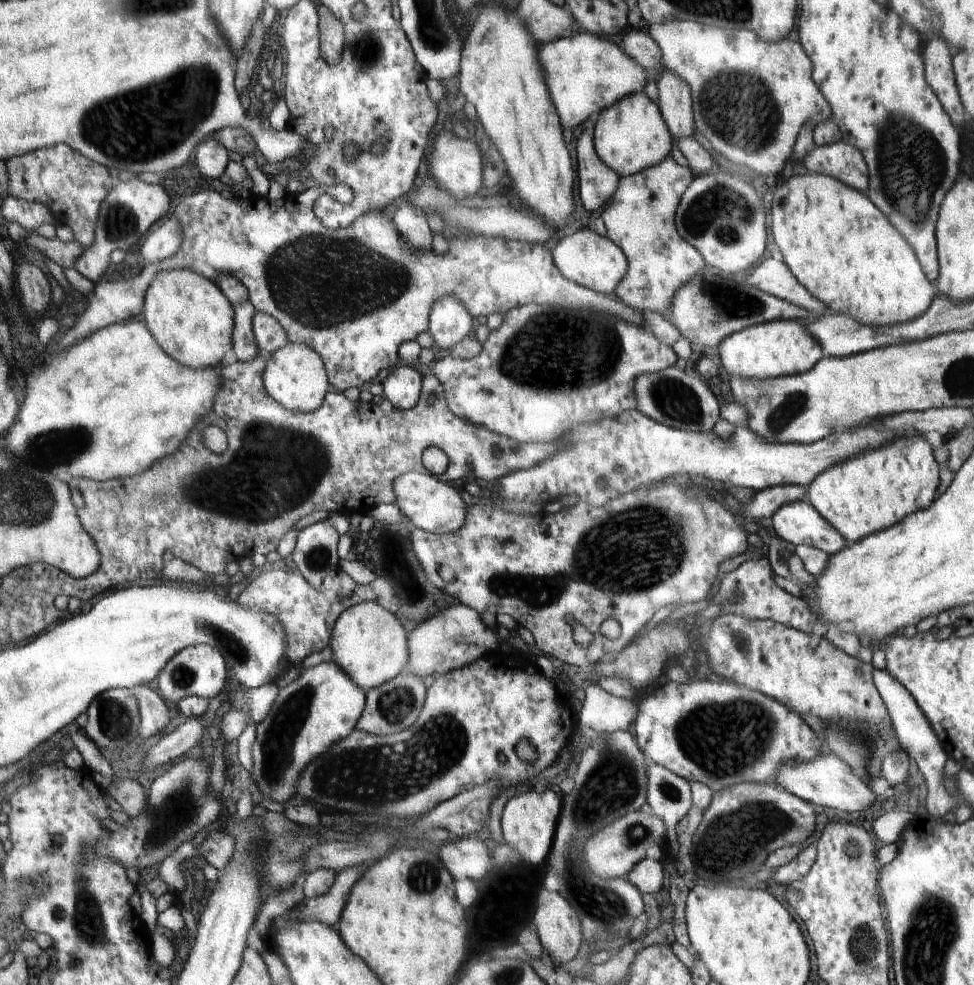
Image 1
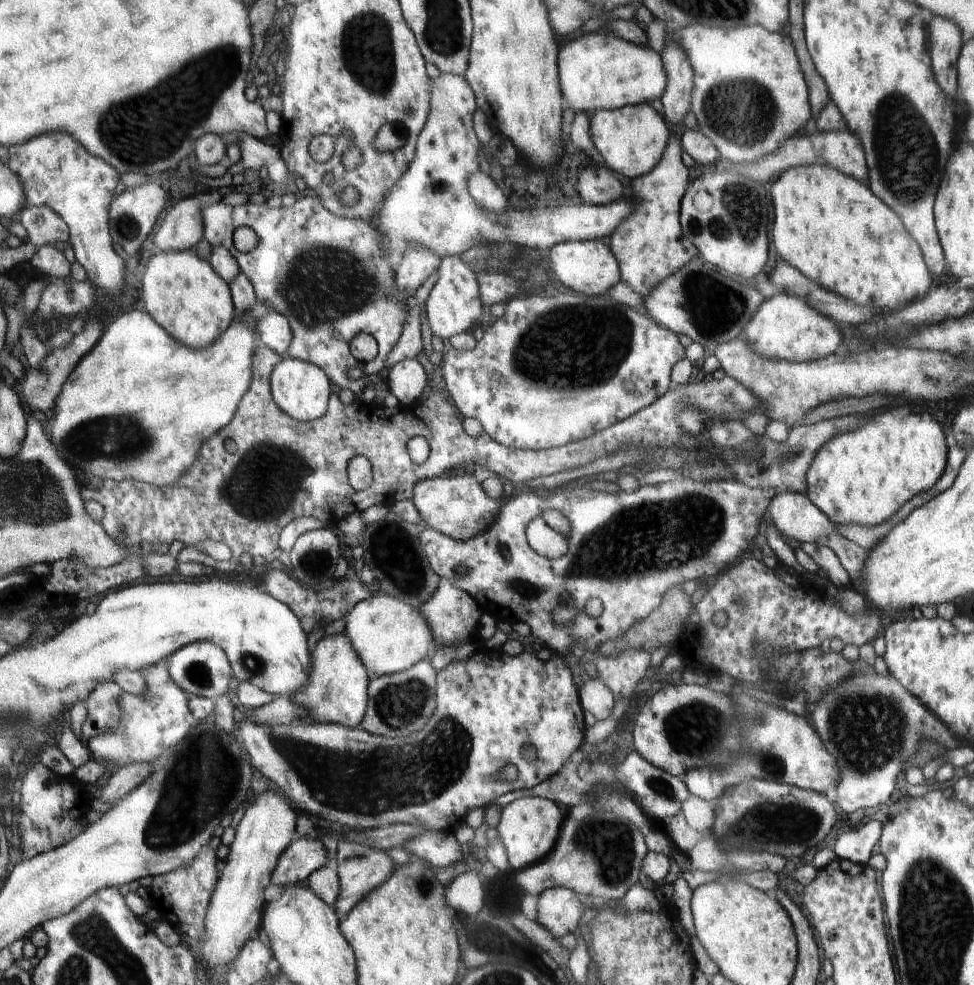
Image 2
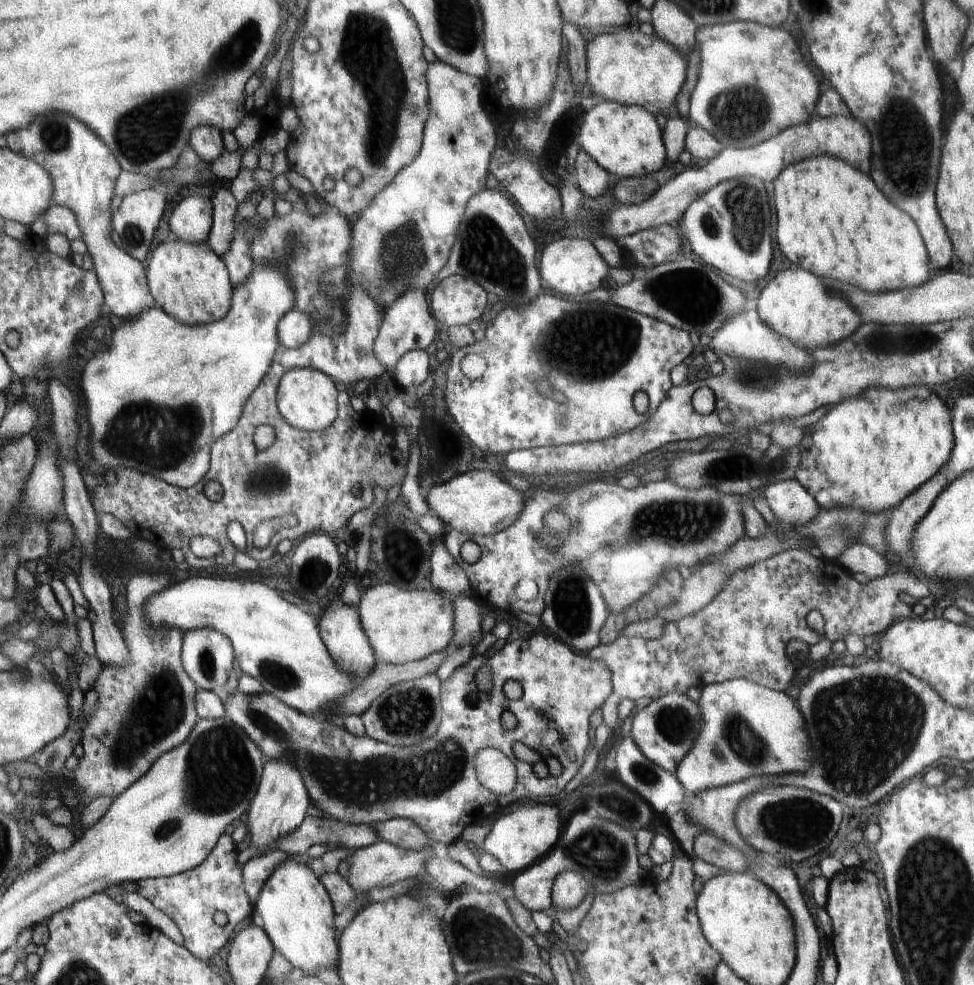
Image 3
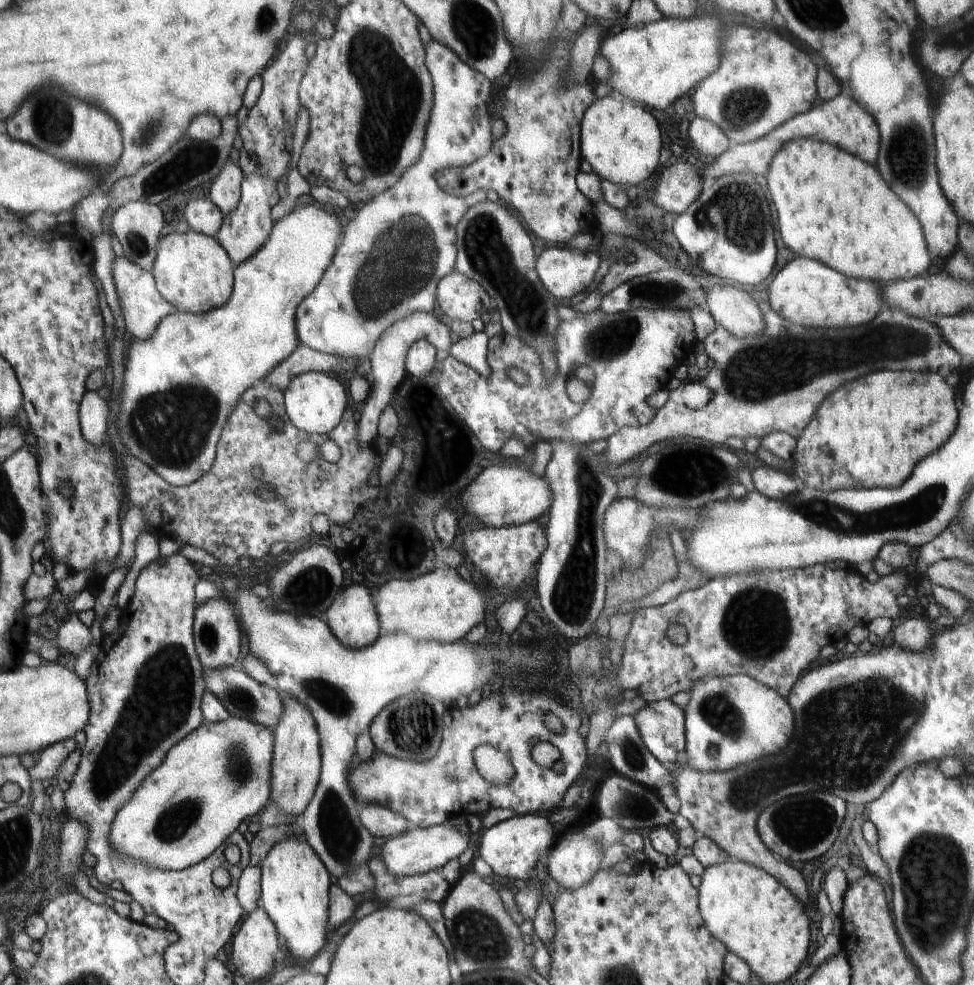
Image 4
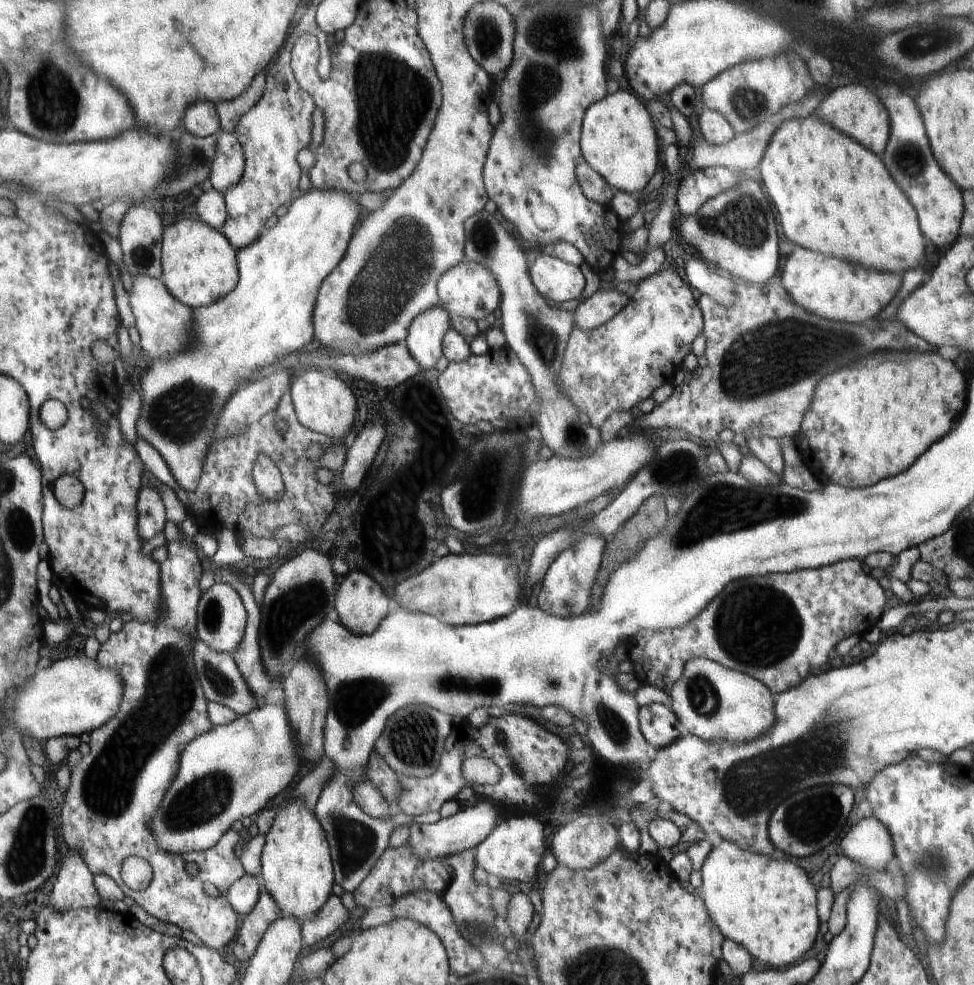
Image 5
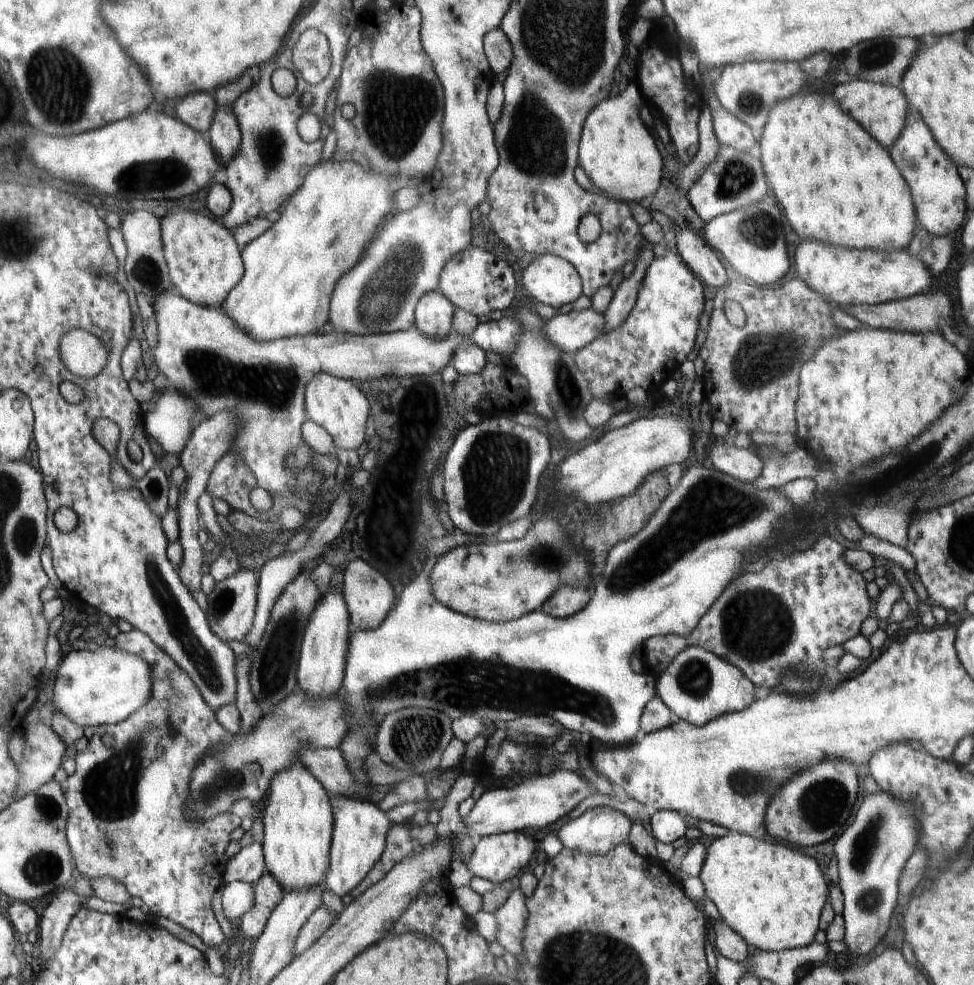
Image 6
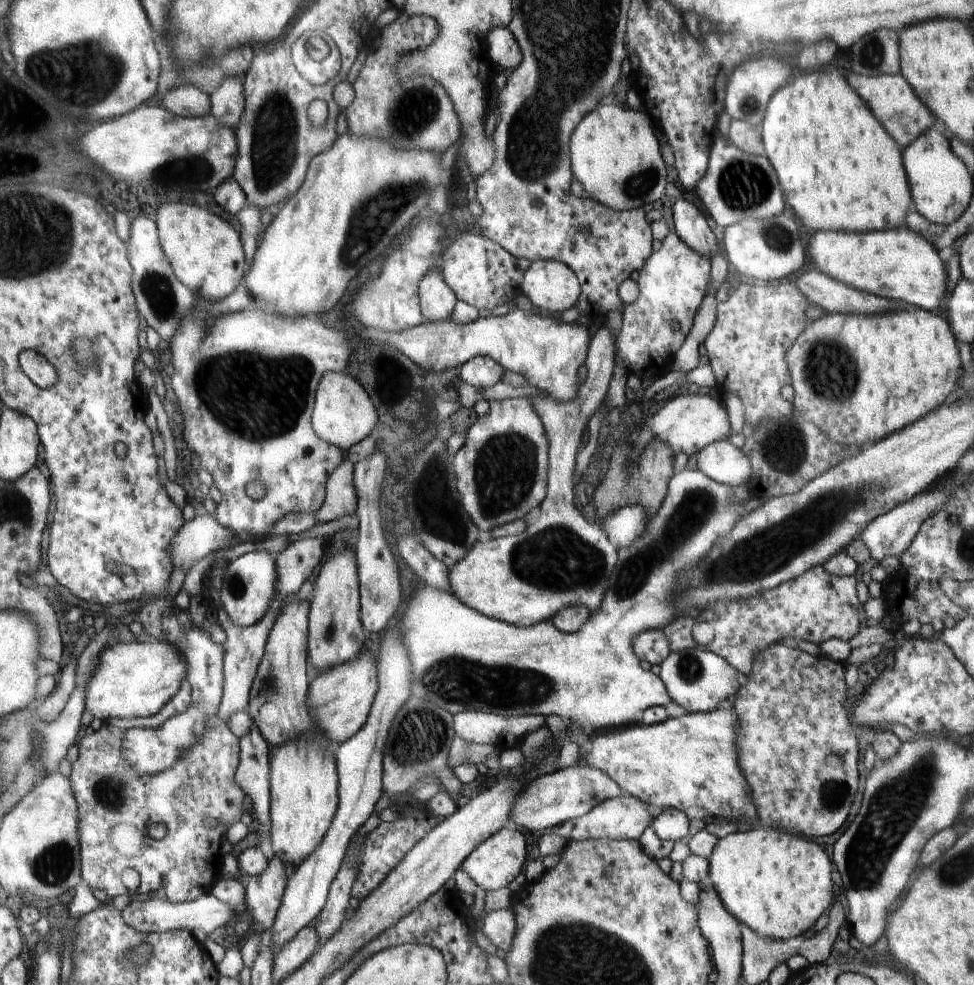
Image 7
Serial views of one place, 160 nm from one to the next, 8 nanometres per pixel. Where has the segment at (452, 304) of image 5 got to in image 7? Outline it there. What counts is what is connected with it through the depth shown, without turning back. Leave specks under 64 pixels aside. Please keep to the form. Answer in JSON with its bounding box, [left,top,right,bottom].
[440,233,523,310]

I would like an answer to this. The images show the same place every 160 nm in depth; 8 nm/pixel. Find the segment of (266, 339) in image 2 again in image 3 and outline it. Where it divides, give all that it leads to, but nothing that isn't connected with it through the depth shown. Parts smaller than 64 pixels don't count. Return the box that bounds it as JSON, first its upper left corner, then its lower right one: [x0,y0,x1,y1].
[277,309,313,349]

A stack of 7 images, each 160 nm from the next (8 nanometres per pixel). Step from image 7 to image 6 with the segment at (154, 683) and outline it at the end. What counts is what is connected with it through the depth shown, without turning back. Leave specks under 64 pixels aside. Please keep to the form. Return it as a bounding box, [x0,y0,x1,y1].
[46,643,154,728]

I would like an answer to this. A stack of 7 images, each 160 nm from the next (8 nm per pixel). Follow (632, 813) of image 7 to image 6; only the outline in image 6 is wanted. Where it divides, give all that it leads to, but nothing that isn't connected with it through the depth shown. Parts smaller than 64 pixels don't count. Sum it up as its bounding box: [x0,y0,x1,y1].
[558,806,634,855]

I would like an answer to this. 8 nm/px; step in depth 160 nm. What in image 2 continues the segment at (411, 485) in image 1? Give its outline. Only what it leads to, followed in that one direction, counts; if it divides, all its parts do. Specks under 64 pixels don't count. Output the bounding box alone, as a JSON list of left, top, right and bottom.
[411,472,501,541]

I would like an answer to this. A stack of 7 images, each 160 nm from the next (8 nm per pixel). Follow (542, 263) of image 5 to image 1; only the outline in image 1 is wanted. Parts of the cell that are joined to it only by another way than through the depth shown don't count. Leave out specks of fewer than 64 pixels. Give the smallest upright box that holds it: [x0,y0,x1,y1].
[550,228,628,297]

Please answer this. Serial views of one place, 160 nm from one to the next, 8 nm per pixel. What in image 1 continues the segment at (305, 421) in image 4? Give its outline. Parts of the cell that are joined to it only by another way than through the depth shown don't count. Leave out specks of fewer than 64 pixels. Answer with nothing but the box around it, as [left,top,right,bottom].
[265,342,331,413]

